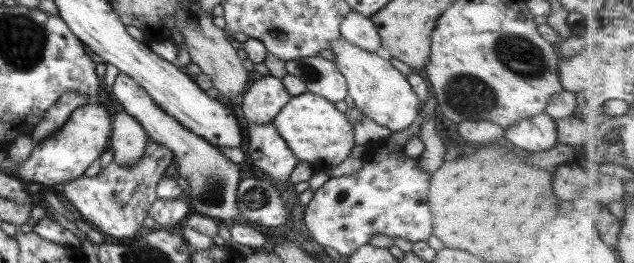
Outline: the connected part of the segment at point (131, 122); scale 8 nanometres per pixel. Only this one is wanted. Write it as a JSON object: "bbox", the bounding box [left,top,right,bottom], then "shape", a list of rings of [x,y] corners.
{"bbox":[110,111,149,166],"shape":[[[125,111],[113,117],[110,147],[114,150],[113,162],[120,166],[134,166],[143,156],[149,141],[144,127]]]}

